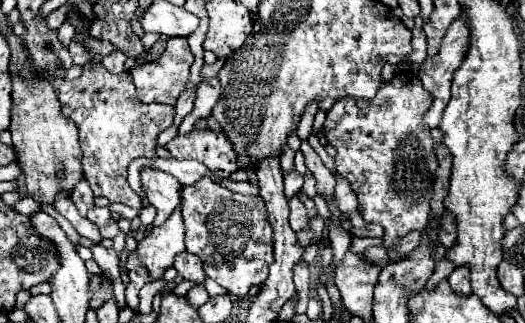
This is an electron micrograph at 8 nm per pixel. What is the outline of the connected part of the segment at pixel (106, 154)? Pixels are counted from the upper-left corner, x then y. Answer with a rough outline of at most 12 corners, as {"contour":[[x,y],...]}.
{"contour":[[99,62],[57,84],[95,196],[141,208],[133,158],[157,158],[175,110]]}

